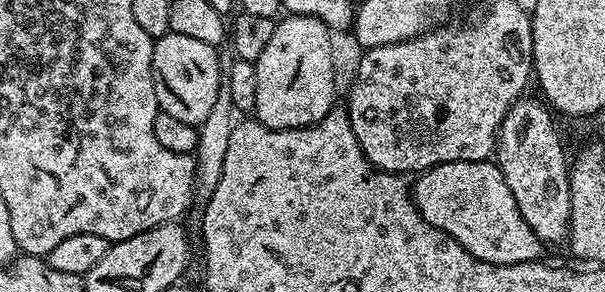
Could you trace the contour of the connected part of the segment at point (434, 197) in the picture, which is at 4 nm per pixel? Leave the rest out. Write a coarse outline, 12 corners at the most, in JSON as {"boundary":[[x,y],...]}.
{"boundary":[[493,159],[413,181],[420,214],[489,264],[537,260]]}

